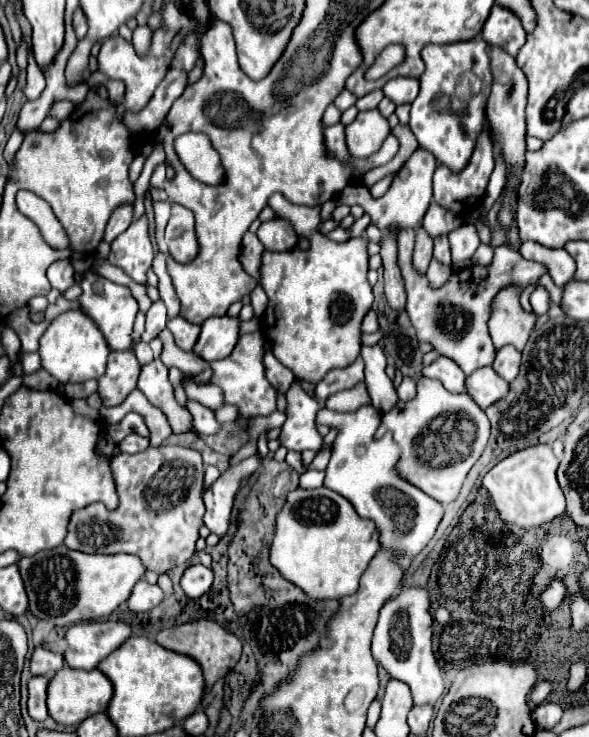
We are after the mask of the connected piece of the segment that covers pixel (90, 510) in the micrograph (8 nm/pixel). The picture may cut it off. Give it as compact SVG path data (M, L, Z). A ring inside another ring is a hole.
M149 446L139 454L119 454L111 458L111 472L117 484L119 506L107 510L95 502L75 510L69 520L65 546L89 554L135 554L147 570L163 574L195 552L199 528L203 526L203 462L201 454L183 446ZM153 478L153 502L151 502ZM175 482L175 488L171 488Z

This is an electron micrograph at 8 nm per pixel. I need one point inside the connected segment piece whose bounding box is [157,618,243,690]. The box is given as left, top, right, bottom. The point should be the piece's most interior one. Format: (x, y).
(217, 650)

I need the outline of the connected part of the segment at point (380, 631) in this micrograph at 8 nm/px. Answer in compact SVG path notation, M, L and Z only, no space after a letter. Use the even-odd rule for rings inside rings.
M425 588L401 590L381 608L371 644L373 658L391 674L391 678L401 680L411 688L413 700L419 706L423 704L435 706L445 690L443 672L435 660L431 646L431 624L433 618L429 614L427 590Z

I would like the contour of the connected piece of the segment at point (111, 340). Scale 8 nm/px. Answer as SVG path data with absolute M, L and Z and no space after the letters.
M89 270L83 278L83 294L79 296L79 304L81 304L81 310L99 326L111 350L133 348L135 340L131 338L131 334L133 334L133 320L137 314L137 302L131 296L127 286L115 284Z

